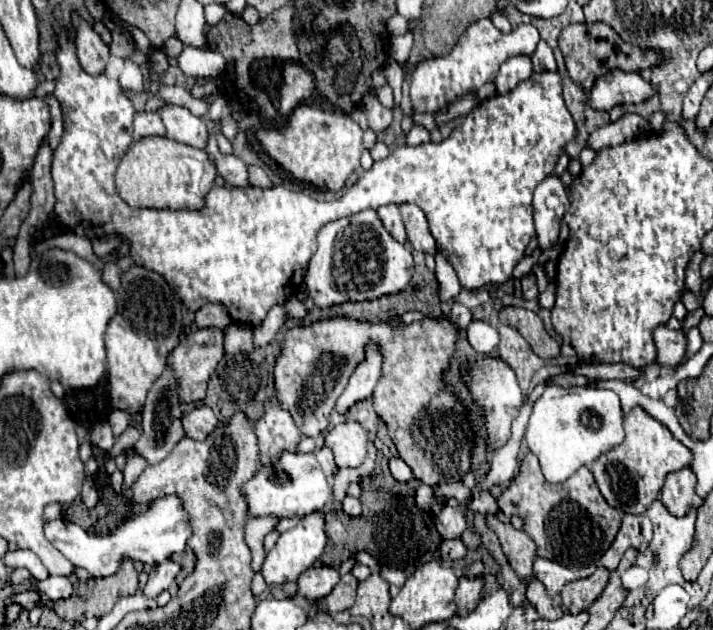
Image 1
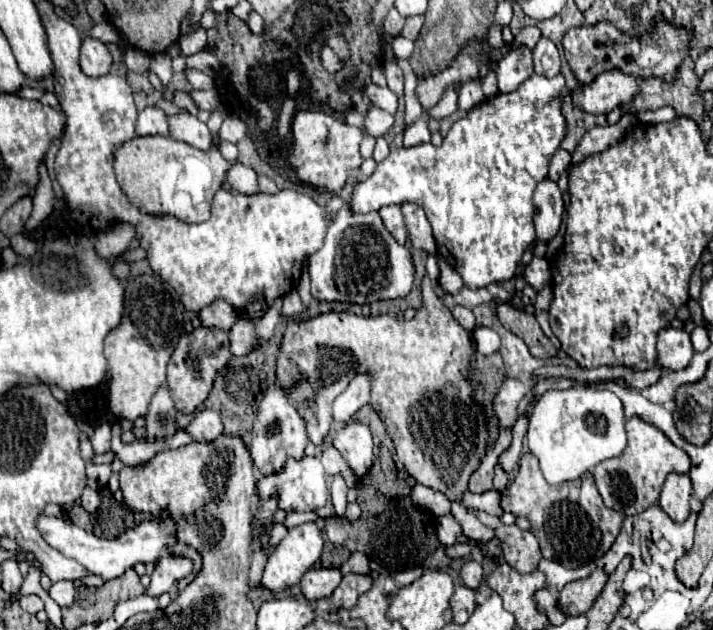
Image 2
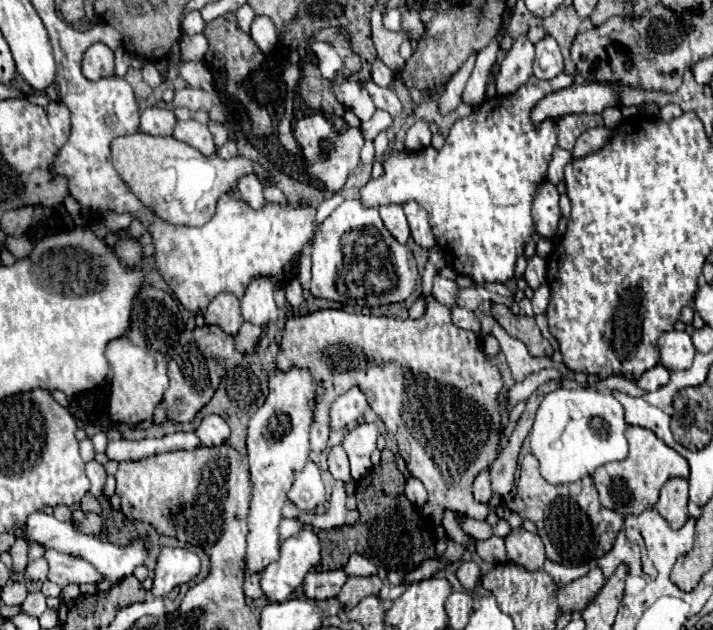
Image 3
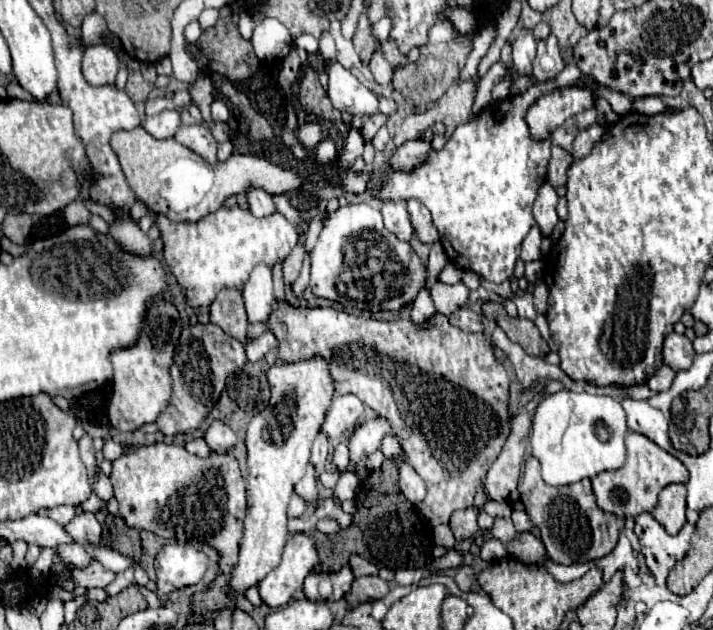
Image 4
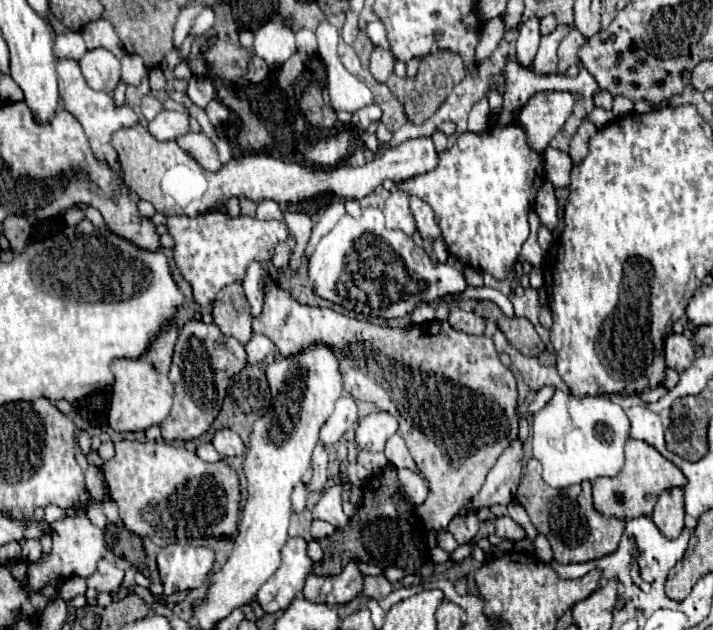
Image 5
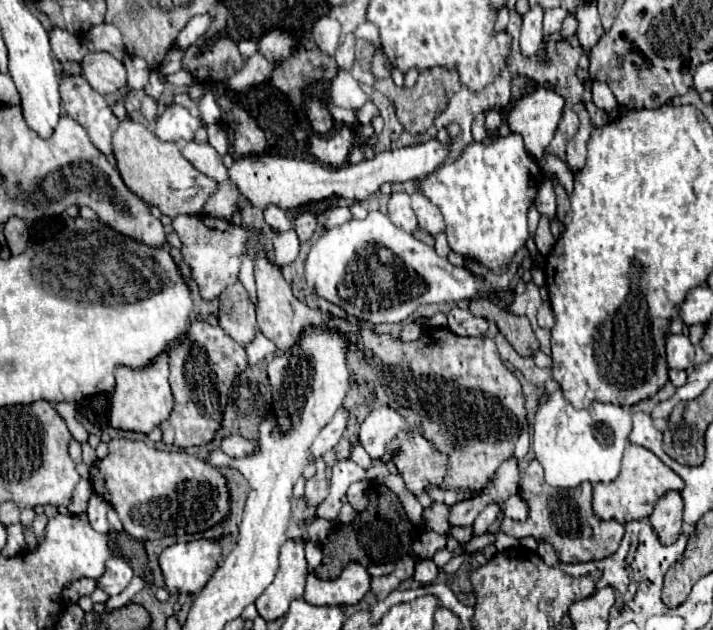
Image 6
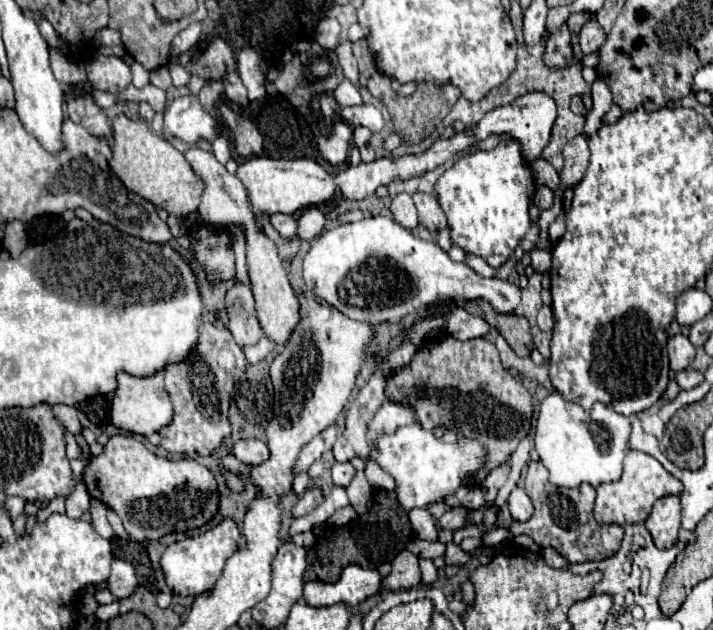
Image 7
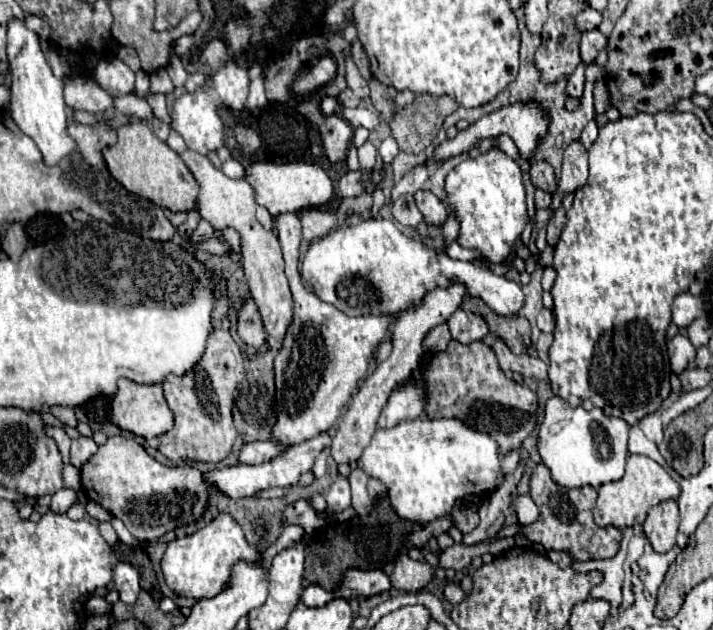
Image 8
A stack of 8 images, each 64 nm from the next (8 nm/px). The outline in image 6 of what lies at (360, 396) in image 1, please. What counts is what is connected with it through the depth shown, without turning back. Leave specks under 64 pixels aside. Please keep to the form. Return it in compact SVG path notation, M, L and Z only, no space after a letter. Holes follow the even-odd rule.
M340 406L338 412L334 414L334 418L320 430L318 438L314 440L312 456L320 456L320 454L328 452L330 448L334 448L338 444L338 440L342 438L344 430L348 428L348 424L350 424L350 412L344 406Z

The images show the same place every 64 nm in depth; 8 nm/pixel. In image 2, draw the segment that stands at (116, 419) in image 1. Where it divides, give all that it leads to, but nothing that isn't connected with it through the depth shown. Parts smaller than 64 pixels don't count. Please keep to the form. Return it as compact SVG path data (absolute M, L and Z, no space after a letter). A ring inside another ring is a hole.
M116 420L116 422L112 424L111 450L115 453L116 458L121 460L126 466L146 462L158 452L172 450L172 448L178 448L178 446L184 446L184 444L190 444L190 442L192 442L192 438L190 438L184 430L176 432L176 436L172 436L172 438L168 438L168 440L158 440L158 442L138 440L138 442L132 442L132 444L124 444L121 441L121 434L122 426L120 426L120 422Z

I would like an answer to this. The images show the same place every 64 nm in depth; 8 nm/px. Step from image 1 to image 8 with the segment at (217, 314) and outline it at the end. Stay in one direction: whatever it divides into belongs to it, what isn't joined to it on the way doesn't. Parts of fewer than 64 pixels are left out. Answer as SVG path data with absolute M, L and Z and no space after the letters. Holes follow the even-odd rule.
M250 296L244 298L242 306L238 308L238 324L236 324L236 332L240 336L240 340L246 346L252 348L260 348L266 340L266 332L264 332L264 324L260 320L260 312L254 306L254 300Z

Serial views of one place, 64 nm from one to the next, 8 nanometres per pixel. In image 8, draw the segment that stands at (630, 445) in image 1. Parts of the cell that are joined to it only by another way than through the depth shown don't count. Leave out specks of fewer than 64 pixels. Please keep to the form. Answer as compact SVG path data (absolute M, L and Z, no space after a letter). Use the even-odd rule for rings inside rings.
M630 454L626 460L626 474L618 482L608 482L598 488L598 502L594 508L594 520L598 526L626 528L642 524L652 506L660 500L676 500L680 494L680 484L652 458L642 454Z

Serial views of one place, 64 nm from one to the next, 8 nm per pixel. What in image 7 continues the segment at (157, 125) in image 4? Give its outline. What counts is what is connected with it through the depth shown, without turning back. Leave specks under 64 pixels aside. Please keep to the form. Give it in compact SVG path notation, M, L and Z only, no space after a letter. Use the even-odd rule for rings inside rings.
M182 96L174 100L164 112L164 130L162 136L180 138L188 144L206 138L208 142L218 134L218 122L208 116L196 96Z

